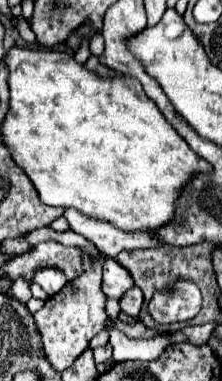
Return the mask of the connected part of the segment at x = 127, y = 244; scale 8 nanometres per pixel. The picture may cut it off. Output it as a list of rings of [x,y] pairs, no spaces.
[[[65,208],[63,214],[71,226],[73,232],[85,236],[89,242],[93,242],[97,248],[103,248],[103,252],[109,258],[115,258],[121,250],[137,250],[137,248],[155,248],[155,246],[165,246],[165,242],[157,236],[137,236],[137,234],[127,234],[121,232],[119,228],[107,224],[107,222],[97,222],[75,208]]]

